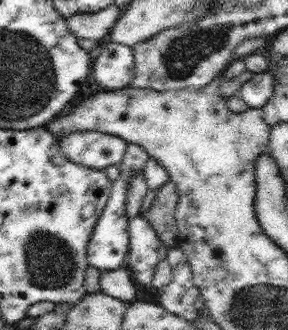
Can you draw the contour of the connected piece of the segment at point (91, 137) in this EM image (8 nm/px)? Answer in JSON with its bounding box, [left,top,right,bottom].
[58,132,128,170]

